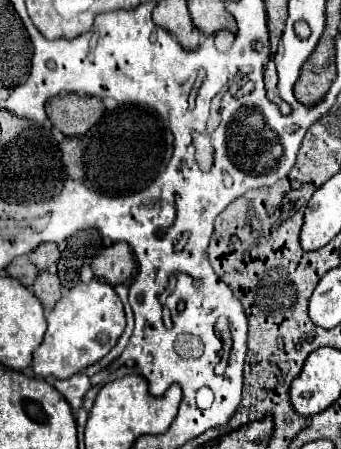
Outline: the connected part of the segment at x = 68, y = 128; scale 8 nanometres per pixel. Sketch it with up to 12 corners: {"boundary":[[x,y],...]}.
{"boundary":[[64,94],[46,104],[64,136],[82,136],[98,122],[96,96]]}

